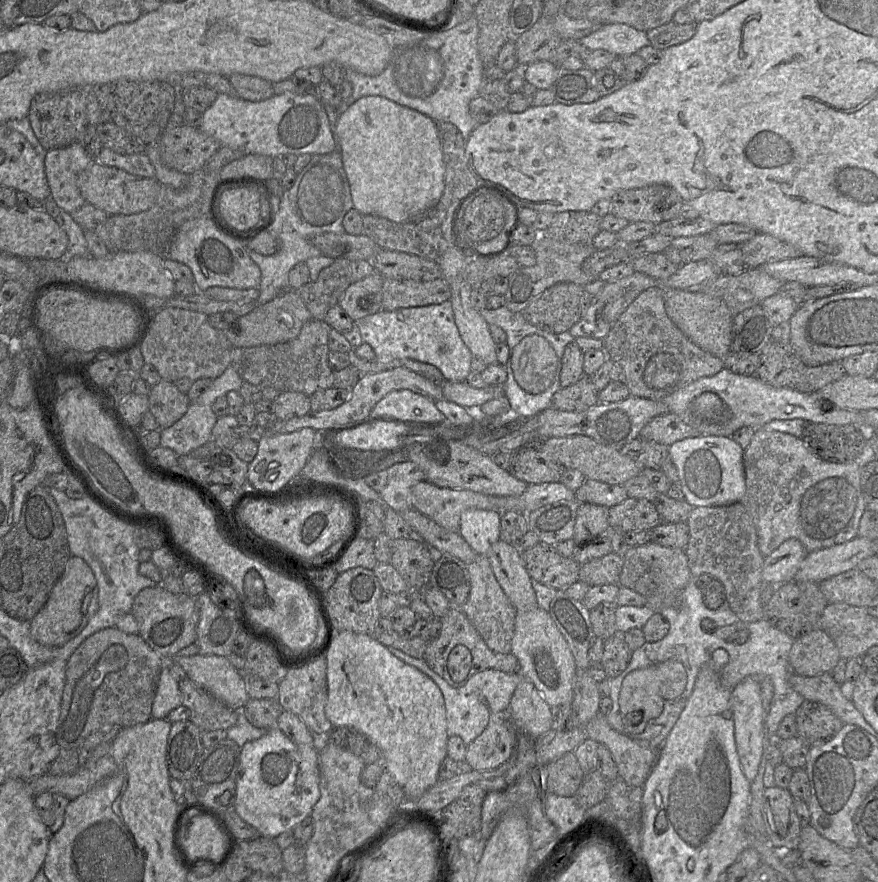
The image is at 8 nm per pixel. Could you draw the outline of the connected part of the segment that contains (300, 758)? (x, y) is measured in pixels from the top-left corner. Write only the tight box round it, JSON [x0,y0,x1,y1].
[233,727,321,838]

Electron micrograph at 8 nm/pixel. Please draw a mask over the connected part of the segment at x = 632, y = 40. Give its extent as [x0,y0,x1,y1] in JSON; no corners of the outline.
[579,23,651,57]

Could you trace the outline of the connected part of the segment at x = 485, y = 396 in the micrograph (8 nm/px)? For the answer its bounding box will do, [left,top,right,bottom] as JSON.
[438,381,503,409]

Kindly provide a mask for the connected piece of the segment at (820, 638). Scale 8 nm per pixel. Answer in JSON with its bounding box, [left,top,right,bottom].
[788,627,840,677]

